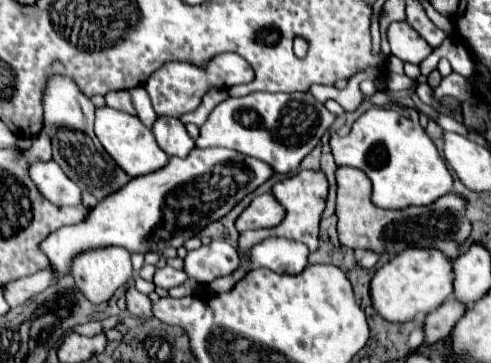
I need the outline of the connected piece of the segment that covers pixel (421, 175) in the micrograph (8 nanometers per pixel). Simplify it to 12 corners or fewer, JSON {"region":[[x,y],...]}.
{"region":[[371,107],[331,137],[377,207],[429,205],[453,175],[417,119]]}

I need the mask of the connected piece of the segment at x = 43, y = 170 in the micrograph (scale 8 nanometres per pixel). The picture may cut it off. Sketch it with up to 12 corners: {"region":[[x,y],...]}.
{"region":[[35,161],[29,175],[59,207],[81,207],[81,189],[53,161]]}

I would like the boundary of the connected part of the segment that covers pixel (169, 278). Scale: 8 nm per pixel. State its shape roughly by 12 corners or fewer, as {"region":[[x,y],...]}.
{"region":[[169,267],[155,271],[155,285],[177,287],[187,279],[185,271]]}

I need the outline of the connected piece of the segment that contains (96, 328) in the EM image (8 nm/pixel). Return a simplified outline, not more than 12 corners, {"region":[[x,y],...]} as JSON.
{"region":[[89,321],[75,327],[75,333],[93,337],[103,333],[101,321]]}

